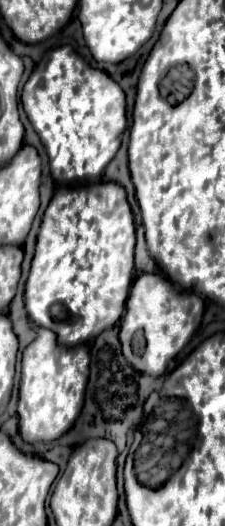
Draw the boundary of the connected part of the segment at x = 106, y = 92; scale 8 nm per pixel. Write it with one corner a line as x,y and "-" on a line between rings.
61,45
37,63
23,87
21,101
45,145
51,175
57,183
97,181
103,177
105,165
115,157
127,127
125,93
111,75
91,67
69,45

